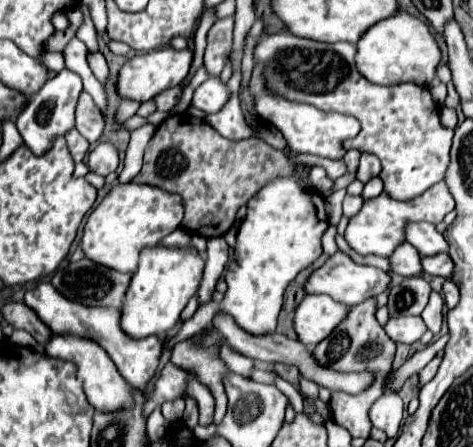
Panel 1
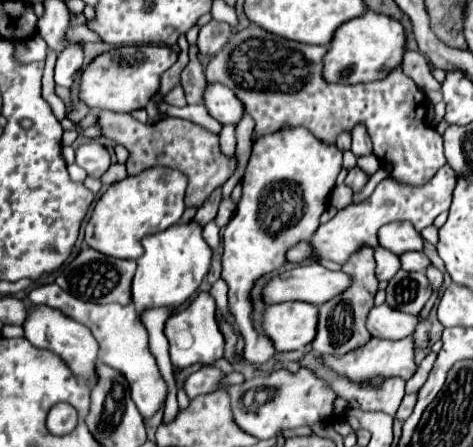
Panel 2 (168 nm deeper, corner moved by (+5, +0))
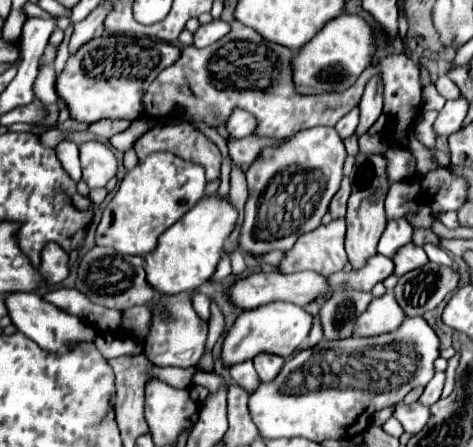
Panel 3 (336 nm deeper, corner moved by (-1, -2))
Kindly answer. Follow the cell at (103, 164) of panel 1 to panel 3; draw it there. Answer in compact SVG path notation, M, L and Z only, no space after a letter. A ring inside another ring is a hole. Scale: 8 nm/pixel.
M86 141L80 145L82 179L90 189L106 187L106 183L116 175L118 161L114 153L102 141Z

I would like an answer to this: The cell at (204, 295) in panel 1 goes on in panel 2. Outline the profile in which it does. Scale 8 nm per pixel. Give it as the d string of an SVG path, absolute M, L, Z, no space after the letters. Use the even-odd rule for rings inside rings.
M200 291L188 307L184 307L178 313L168 317L166 327L164 327L164 335L168 337L168 343L170 343L170 359L172 359L174 367L186 369L196 363L210 365L222 357L224 337L218 331L218 325L214 319L214 309L216 309L214 297L208 291Z

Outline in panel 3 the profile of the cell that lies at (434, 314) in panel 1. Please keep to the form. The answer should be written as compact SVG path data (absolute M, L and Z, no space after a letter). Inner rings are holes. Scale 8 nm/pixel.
M426 243L426 245L424 245L424 251L426 251L426 255L428 255L428 259L430 259L430 261L440 263L440 265L452 265L452 259L448 257L448 253L446 253L440 245Z

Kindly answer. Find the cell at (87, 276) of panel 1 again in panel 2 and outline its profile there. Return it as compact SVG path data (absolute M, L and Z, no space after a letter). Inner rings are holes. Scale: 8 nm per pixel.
M94 249L80 251L56 277L56 285L60 285L66 293L74 295L76 299L88 303L130 303L130 283L136 271L136 261L118 261L112 257L104 257Z

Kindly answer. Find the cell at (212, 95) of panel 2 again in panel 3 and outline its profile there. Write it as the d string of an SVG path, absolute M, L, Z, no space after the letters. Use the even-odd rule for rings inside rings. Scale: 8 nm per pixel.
M234 111L234 115L230 115L230 123L226 125L226 129L234 139L250 137L256 131L256 119L246 111Z

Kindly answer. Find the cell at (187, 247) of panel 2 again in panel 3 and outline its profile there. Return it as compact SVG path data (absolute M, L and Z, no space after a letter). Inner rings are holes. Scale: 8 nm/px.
M204 195L200 203L196 203L182 219L178 219L168 231L164 231L158 239L154 251L150 251L146 259L146 279L158 293L176 295L182 291L192 293L198 285L208 281L224 251L224 241L232 233L238 219L236 207L218 195Z

